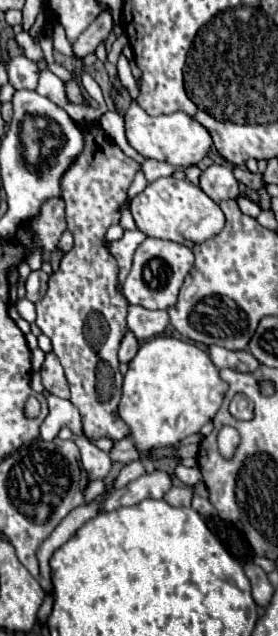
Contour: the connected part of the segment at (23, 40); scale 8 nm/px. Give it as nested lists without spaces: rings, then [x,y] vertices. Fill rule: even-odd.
[[[20,31],[18,35],[16,35],[16,41],[18,41],[18,45],[24,49],[24,55],[34,62],[38,62],[43,57],[42,49],[40,49],[40,45],[38,45],[38,41],[34,41],[28,33],[24,33],[24,31]]]

